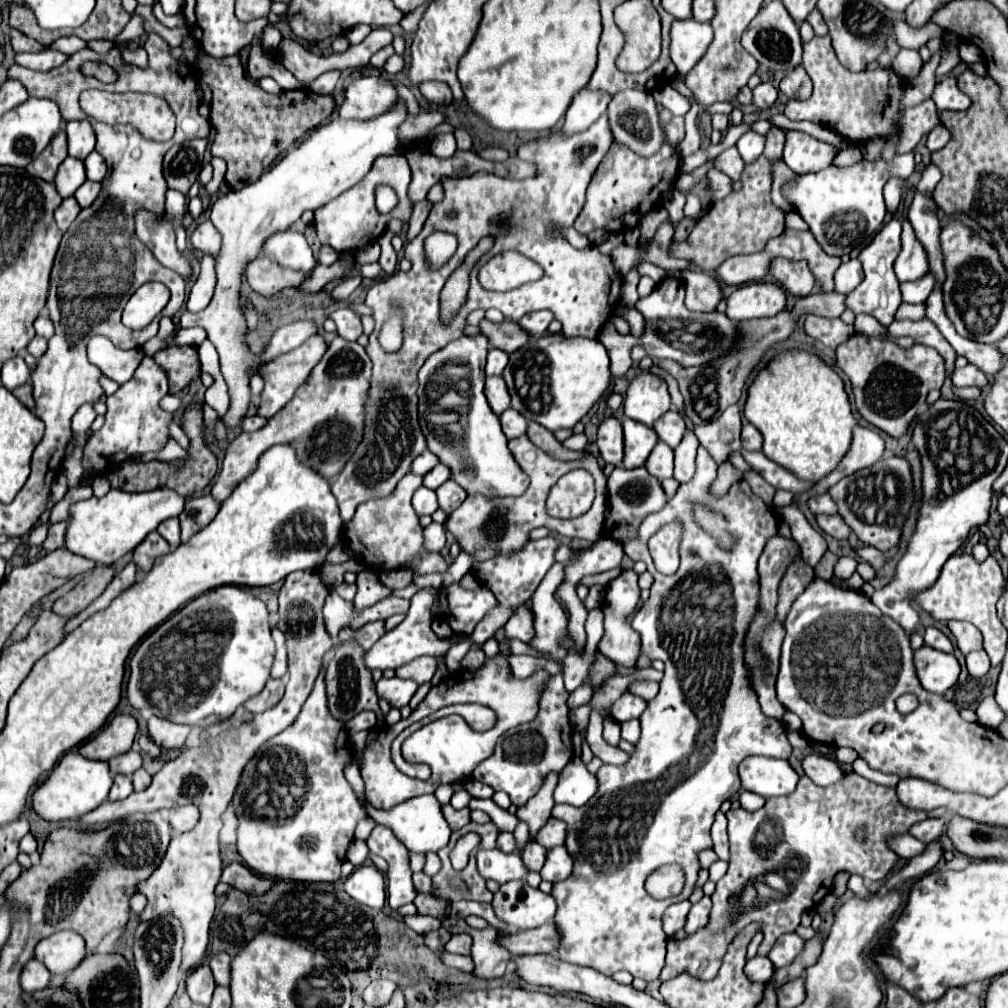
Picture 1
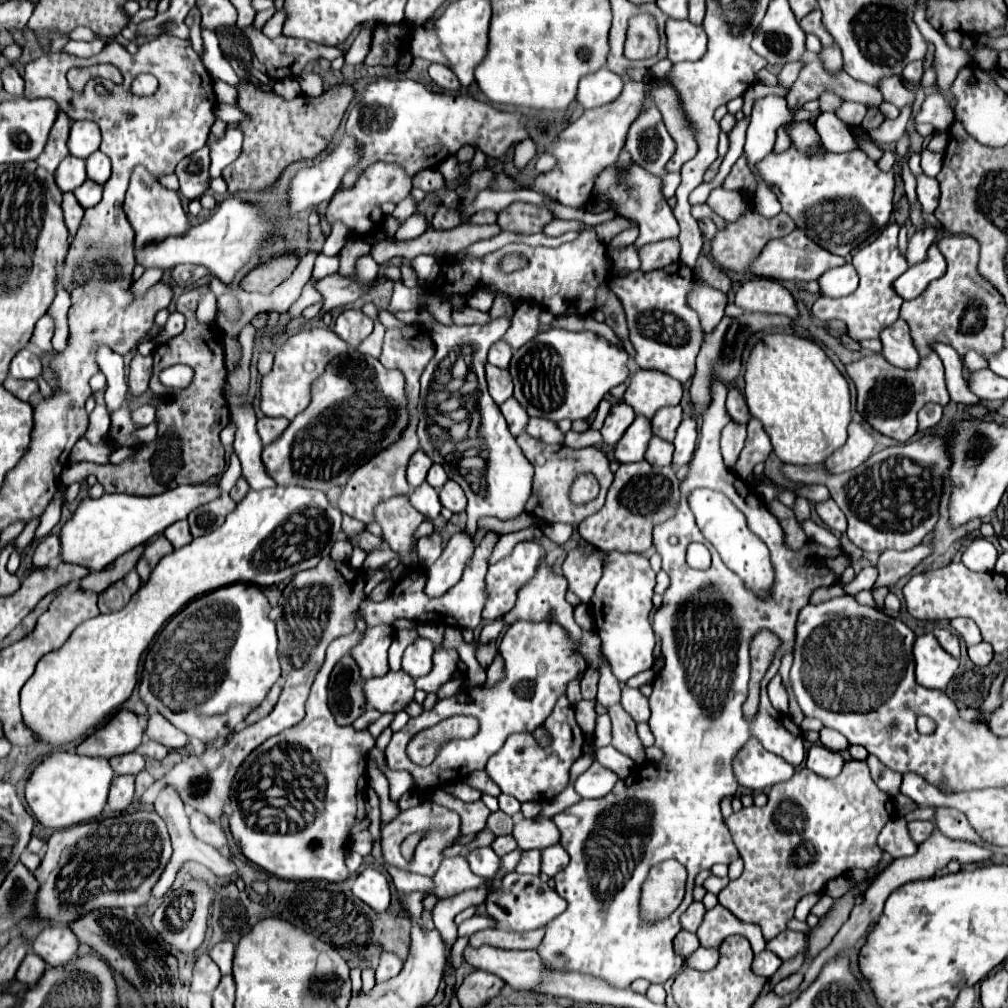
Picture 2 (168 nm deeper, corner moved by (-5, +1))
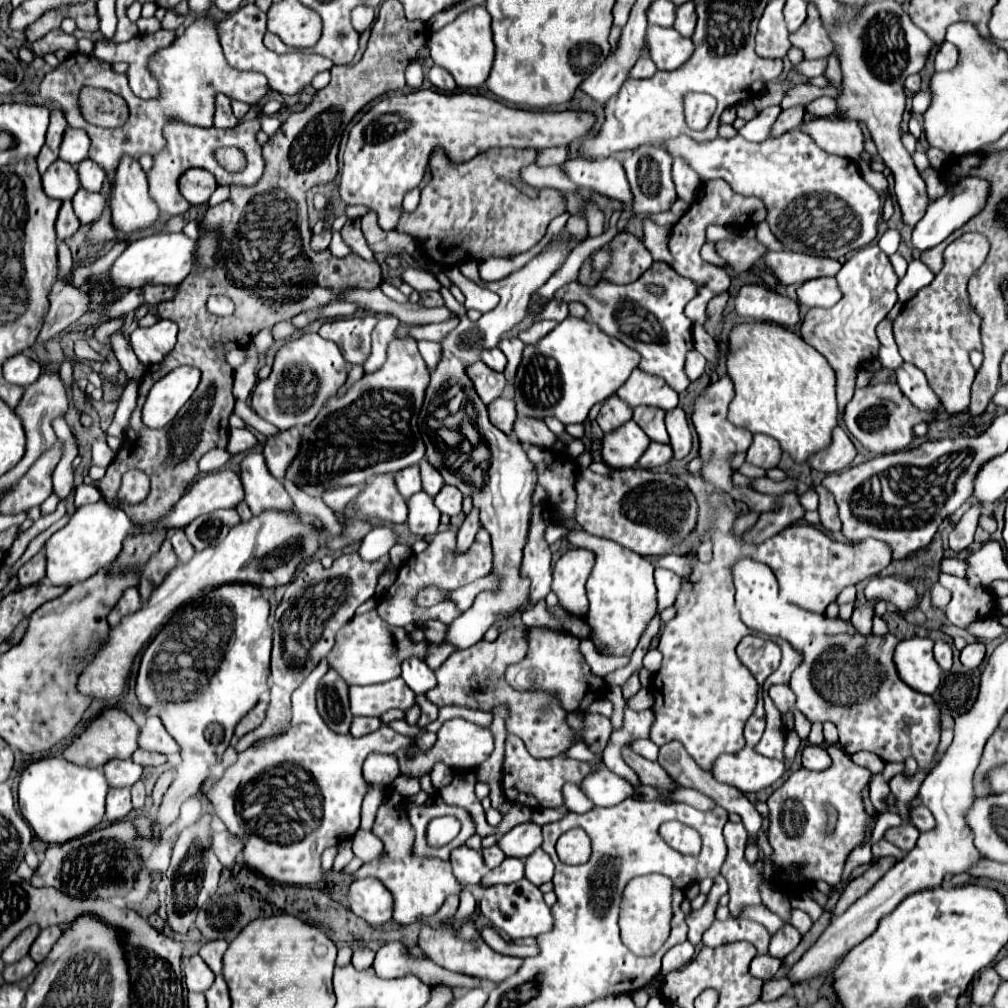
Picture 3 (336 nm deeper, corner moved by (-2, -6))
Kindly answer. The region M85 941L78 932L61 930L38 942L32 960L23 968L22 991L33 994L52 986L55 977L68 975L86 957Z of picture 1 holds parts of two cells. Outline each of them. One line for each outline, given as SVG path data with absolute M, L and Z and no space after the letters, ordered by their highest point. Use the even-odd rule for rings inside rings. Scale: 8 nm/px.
M61 930L38 942L35 960L42 962L53 976L60 979L68 975L86 957L85 941L78 932Z
M32 958L32 960L28 961L25 968L23 968L20 977L22 991L31 995L39 990L45 990L52 986L53 982L50 982L50 979L54 980L54 978L55 976L47 970L42 962Z

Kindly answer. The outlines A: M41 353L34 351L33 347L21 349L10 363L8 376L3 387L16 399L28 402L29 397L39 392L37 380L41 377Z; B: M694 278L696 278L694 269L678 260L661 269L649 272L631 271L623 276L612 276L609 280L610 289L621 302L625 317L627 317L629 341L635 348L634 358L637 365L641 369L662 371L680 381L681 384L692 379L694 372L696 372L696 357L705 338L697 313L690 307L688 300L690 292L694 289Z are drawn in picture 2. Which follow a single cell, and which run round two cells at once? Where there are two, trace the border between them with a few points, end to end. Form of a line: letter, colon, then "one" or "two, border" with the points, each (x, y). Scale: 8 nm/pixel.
A: two, border (9, 376), (23, 379), (36, 380)
B: one

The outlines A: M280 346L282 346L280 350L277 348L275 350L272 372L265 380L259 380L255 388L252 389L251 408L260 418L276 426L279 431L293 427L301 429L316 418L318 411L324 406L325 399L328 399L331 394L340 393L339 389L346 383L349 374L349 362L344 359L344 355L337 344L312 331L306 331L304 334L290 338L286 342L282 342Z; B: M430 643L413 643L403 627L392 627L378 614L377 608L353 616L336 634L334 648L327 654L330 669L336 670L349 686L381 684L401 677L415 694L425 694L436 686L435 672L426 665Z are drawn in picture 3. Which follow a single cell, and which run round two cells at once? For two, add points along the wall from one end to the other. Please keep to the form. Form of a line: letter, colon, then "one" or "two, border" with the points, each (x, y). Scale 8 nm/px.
A: one
B: two, border (424, 659), (417, 656), (405, 658), (400, 663), (401, 676)

